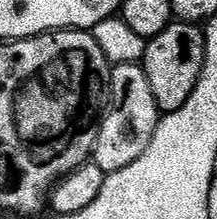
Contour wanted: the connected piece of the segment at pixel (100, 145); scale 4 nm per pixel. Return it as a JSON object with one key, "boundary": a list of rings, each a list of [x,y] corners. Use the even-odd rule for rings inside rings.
{"boundary":[[[139,62],[113,63],[111,69],[108,107],[100,118],[98,137],[94,137],[90,156],[91,162],[96,163],[105,173],[130,165],[138,153],[148,148],[150,137],[162,114],[156,108],[154,93],[150,93],[150,81],[146,81],[146,73]]]}

